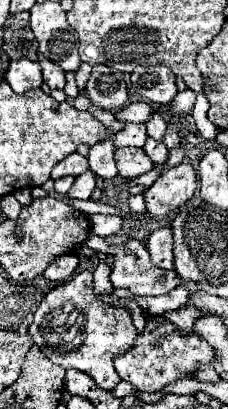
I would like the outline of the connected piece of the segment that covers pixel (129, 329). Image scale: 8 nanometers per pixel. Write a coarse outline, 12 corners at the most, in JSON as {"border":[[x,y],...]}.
{"border":[[93,274],[55,286],[29,326],[65,370],[113,390],[113,358],[135,342],[125,308]]}

